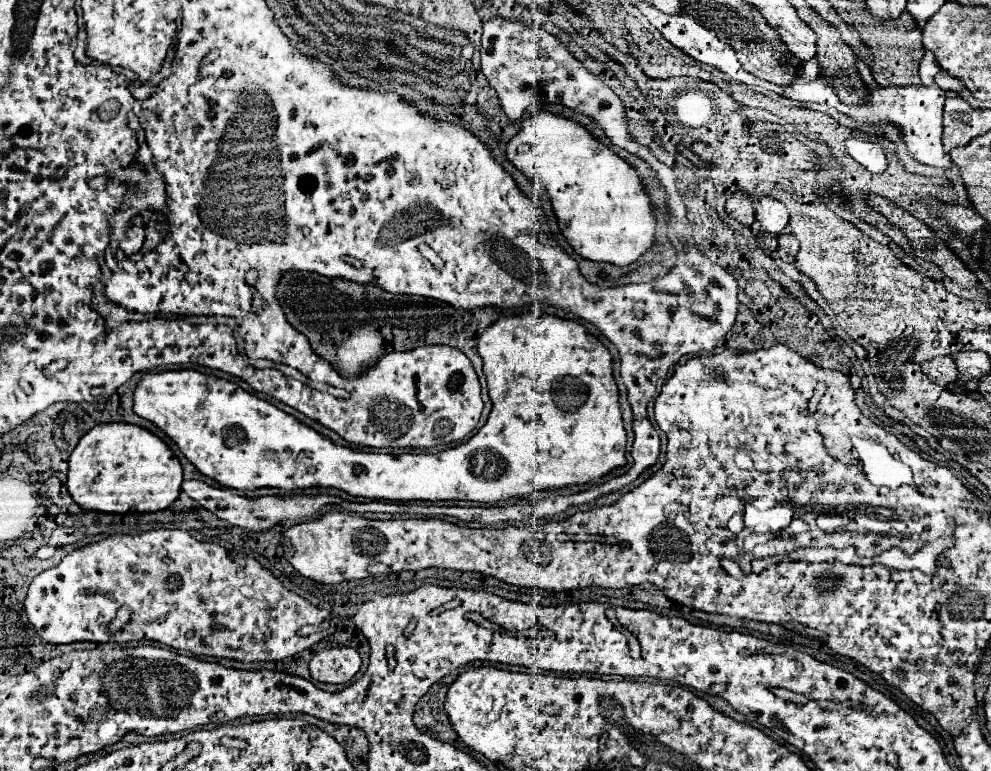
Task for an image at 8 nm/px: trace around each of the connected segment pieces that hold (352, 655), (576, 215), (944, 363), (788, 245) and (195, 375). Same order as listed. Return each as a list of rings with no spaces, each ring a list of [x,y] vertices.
[[[328,648],[310,660],[310,676],[318,682],[346,684],[360,670],[360,656],[354,648]]]
[[[538,112],[506,146],[506,158],[544,186],[558,228],[574,252],[592,262],[628,266],[654,242],[654,214],[636,170],[574,120]]]
[[[936,356],[932,360],[926,360],[922,362],[922,370],[938,386],[946,386],[958,378],[958,368],[952,362],[952,356]]]
[[[790,232],[780,234],[778,236],[778,256],[784,262],[794,262],[796,254],[798,254],[798,240]]]
[[[522,314],[522,316],[502,316],[498,322],[488,326],[488,330],[480,336],[478,340],[478,354],[484,362],[484,374],[488,380],[488,394],[492,400],[492,412],[486,420],[486,424],[466,442],[456,448],[448,448],[436,454],[402,454],[400,458],[392,454],[378,454],[378,452],[360,452],[352,450],[346,446],[338,446],[330,442],[328,438],[320,436],[316,430],[300,424],[294,416],[278,410],[270,402],[256,398],[254,394],[244,392],[240,386],[236,386],[230,380],[216,378],[216,376],[206,376],[196,370],[168,370],[168,372],[148,372],[144,374],[142,382],[136,386],[134,392],[134,412],[140,418],[146,418],[154,422],[166,436],[170,436],[180,452],[190,460],[190,464],[202,472],[204,476],[212,478],[224,488],[236,488],[236,490],[256,490],[256,488],[278,488],[282,492],[296,492],[296,490],[306,490],[306,488],[336,488],[342,490],[350,496],[358,498],[368,498],[368,500],[392,500],[392,502],[408,502],[408,500],[468,500],[468,502],[480,502],[480,504],[496,504],[504,502],[510,498],[524,498],[540,490],[554,490],[554,488],[564,488],[564,486],[574,486],[574,484],[586,484],[590,480],[598,480],[604,474],[612,472],[614,468],[620,468],[626,464],[624,456],[624,446],[626,446],[626,430],[622,424],[622,412],[618,406],[618,386],[612,376],[612,356],[604,348],[600,340],[596,340],[588,330],[572,320],[562,320],[550,314],[534,316],[534,314]]]

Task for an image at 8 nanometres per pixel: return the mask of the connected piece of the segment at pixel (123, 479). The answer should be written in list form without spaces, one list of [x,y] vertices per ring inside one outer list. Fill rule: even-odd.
[[[112,422],[84,434],[68,460],[68,492],[82,510],[128,514],[166,510],[180,494],[182,466],[172,450],[144,428]]]

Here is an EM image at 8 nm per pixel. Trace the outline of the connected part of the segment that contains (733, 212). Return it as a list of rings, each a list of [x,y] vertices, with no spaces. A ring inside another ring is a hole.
[[[742,192],[732,194],[724,208],[726,208],[726,214],[730,218],[738,220],[742,226],[752,226],[752,222],[754,222],[754,202],[746,194],[742,194]]]

